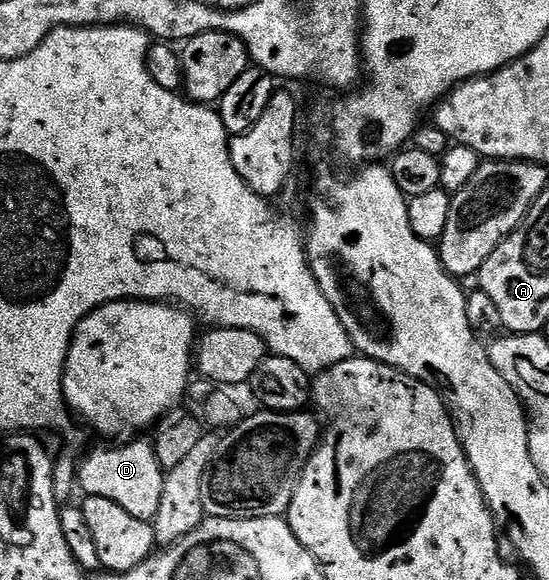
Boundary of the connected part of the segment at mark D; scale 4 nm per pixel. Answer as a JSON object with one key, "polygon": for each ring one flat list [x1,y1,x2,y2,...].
{"polygon":[[126,440,121,444,110,444,107,450,92,451,78,466,78,486,83,495,112,500,112,504,120,504,124,512,136,516,136,520,153,523,156,512,160,512,166,474,158,463,153,441,134,441,138,440]]}

